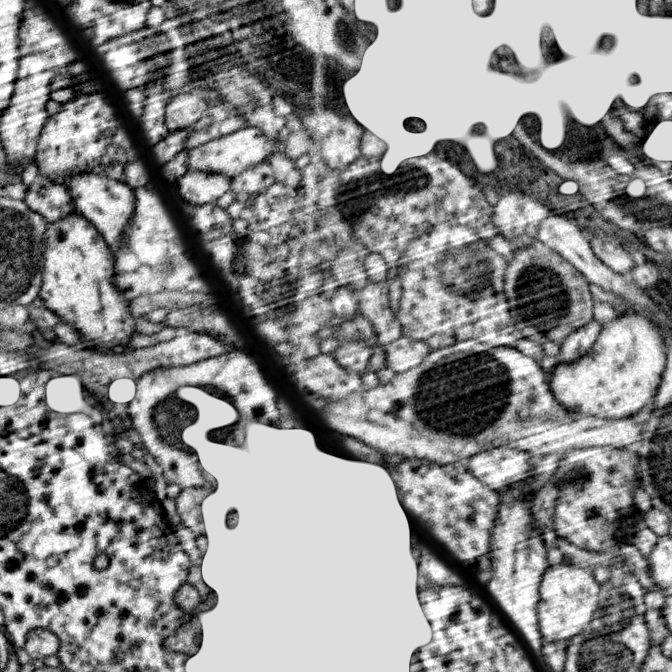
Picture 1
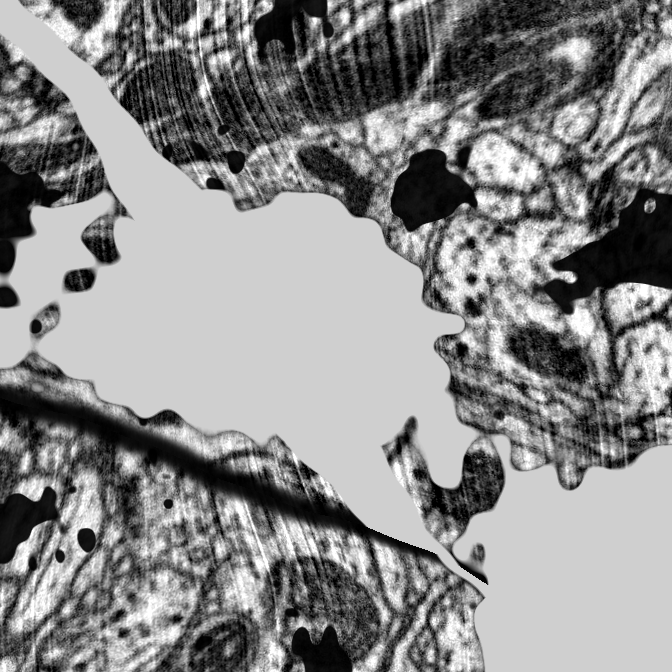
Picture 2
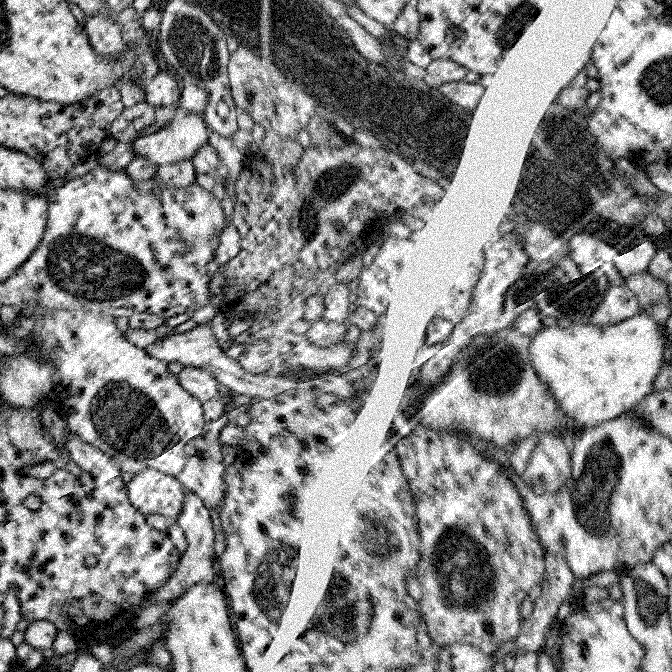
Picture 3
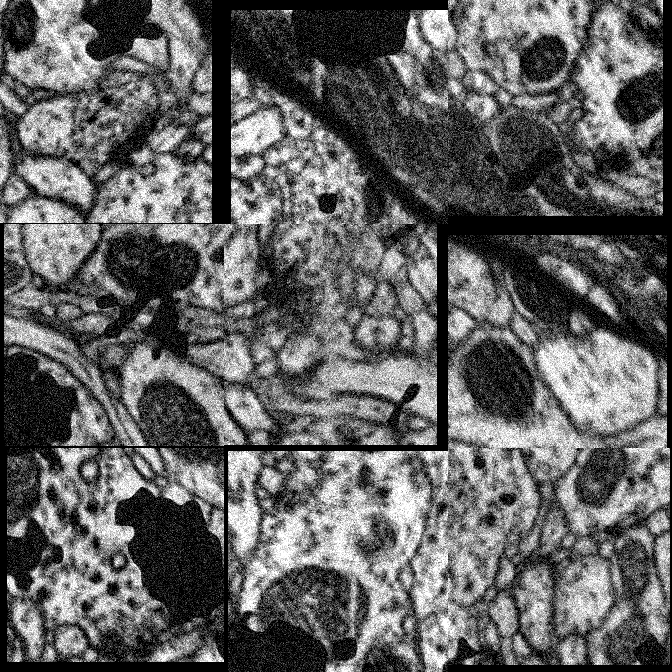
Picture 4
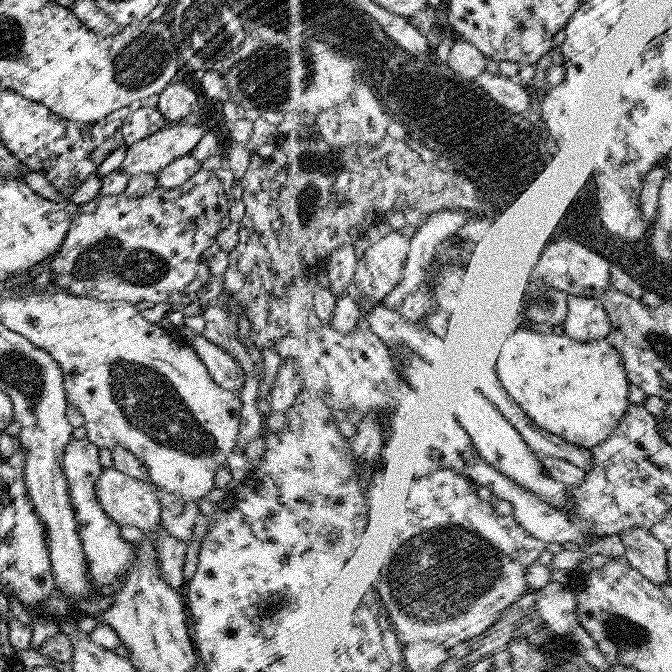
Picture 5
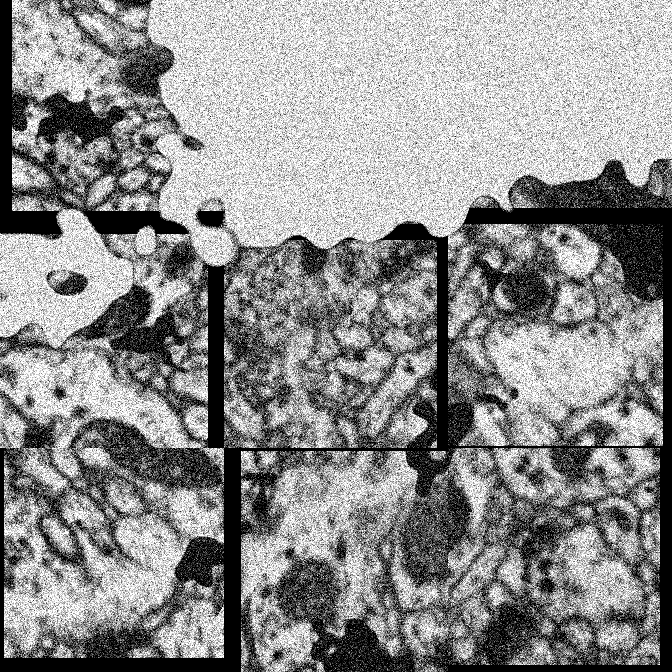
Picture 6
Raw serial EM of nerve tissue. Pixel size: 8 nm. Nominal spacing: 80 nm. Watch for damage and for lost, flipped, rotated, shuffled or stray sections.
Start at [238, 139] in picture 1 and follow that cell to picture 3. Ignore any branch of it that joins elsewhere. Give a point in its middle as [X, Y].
[174, 142]

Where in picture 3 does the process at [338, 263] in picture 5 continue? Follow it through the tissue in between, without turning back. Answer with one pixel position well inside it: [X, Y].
[339, 309]

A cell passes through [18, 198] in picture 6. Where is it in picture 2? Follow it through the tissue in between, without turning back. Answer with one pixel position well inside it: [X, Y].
[648, 359]

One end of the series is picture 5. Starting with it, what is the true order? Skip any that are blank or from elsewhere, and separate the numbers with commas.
5, 6, 3, 4, 2, 1

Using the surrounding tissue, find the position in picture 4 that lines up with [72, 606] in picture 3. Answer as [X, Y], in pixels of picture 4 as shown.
[105, 611]

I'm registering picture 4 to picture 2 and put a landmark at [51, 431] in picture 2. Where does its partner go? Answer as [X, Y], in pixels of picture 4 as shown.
[601, 527]

